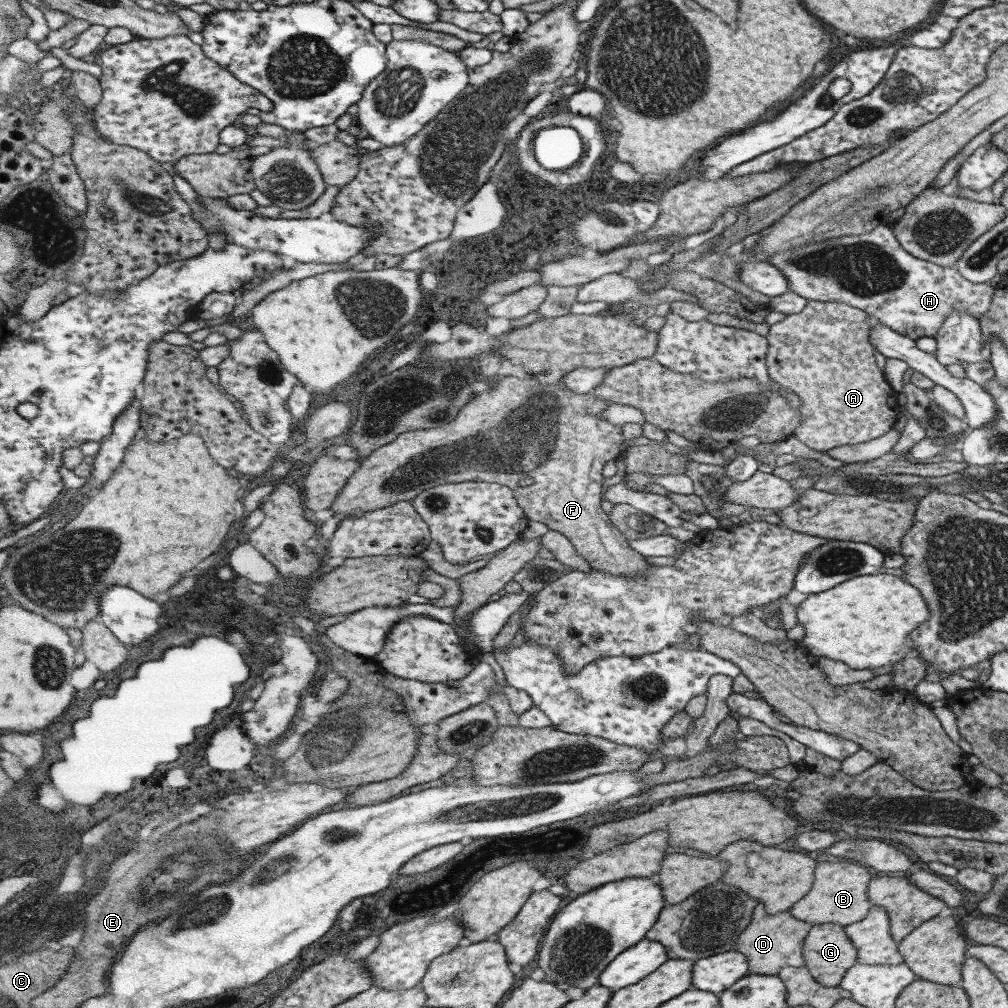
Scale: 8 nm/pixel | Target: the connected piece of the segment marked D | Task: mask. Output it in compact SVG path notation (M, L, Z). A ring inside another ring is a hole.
M757 903L751 913L749 924L739 933L733 950L746 958L747 972L751 974L775 975L783 966L804 966L802 957L802 940L811 928L807 922L799 922L787 914L787 910L767 914L764 906ZM775 916L775 918L773 918Z

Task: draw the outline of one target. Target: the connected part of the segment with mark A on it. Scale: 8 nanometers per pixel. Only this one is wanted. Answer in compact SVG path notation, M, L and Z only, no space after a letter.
M807 301L799 312L786 315L783 320L769 326L766 335L768 349L764 358L767 376L799 398L800 421L791 435L813 450L867 442L894 428L899 412L897 392L889 387L877 369L873 347L868 341L869 318L867 313L847 304Z

